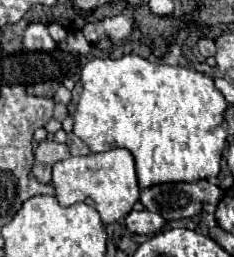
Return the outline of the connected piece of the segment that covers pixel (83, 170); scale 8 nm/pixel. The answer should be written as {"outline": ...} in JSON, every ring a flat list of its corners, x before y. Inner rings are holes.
{"outline":[[111,149,105,153,91,153,85,157,69,157,59,161,53,167,51,183,61,207,69,207,79,201,87,203,99,211,105,225,125,217,133,209,133,203,139,199,135,161,127,149]]}

